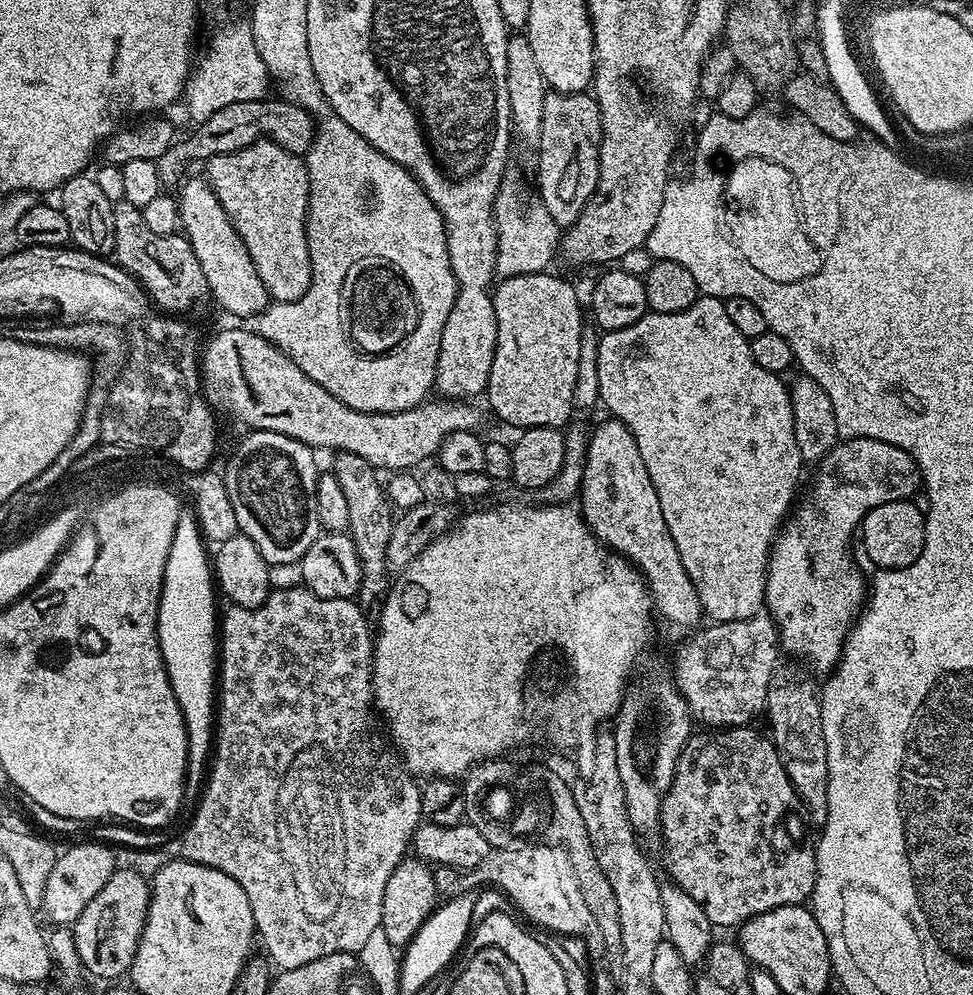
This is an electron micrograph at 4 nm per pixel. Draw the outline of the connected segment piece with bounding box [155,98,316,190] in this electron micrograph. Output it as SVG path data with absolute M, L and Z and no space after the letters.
M257 98L230 102L230 106L222 106L222 110L214 110L210 118L199 121L193 127L196 129L185 140L177 139L170 146L170 150L162 154L162 158L155 160L161 189L179 189L182 181L189 175L188 167L195 160L207 162L212 156L234 154L256 140L273 140L278 146L282 146L282 150L303 157L311 146L312 139L316 137L316 120L304 108L289 104L283 98L275 99L264 101L263 98Z

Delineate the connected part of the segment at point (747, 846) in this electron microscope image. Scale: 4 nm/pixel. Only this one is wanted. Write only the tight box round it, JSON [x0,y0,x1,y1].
[658,726,816,929]

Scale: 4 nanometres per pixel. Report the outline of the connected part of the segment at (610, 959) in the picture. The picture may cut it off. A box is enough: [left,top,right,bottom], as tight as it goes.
[510,777,622,969]

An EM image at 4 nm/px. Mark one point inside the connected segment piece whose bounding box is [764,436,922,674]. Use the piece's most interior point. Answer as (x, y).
(814, 592)

